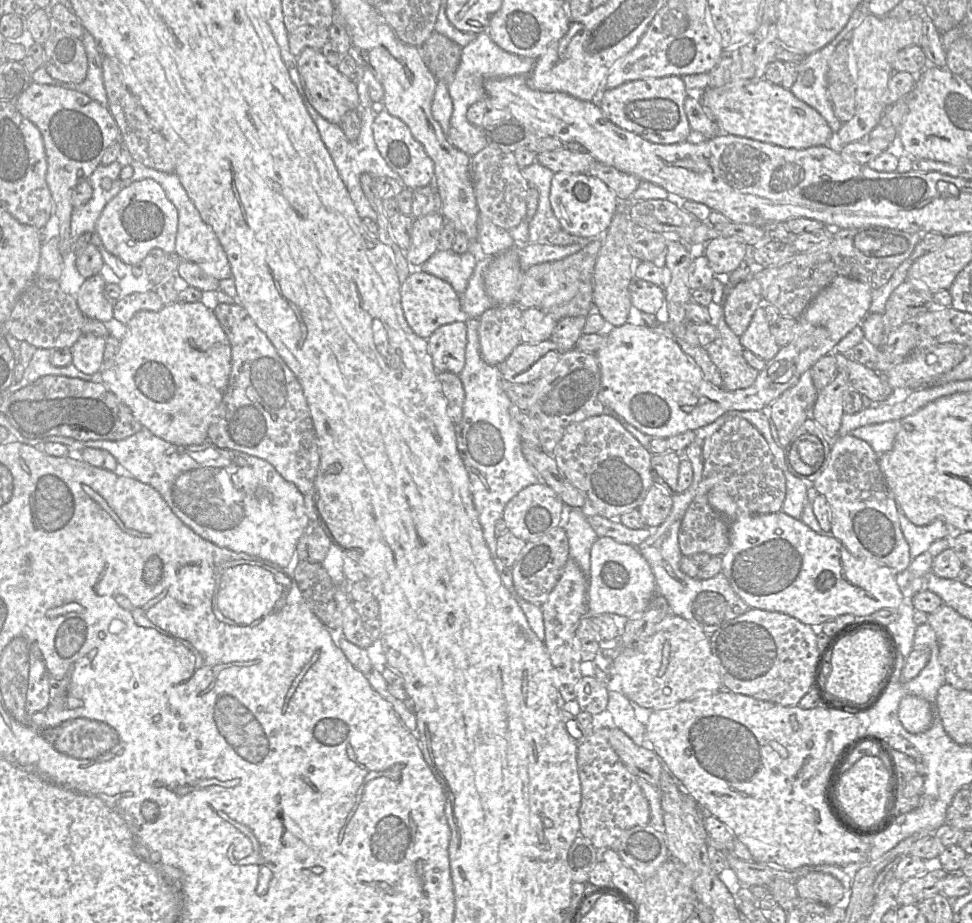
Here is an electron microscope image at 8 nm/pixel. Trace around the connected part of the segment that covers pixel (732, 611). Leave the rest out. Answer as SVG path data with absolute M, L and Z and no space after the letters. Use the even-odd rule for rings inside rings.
M728 411L717 418L714 422L695 430L695 439L684 450L686 457L692 464L693 480L687 490L677 493L672 497L672 508L666 520L657 528L650 528L651 535L644 540L637 549L649 563L656 581L657 593L662 595L668 602L672 614L680 616L698 626L704 633L715 632L723 623L732 620L749 609L749 606L735 593L729 581L723 573L709 579L691 578L680 567L682 554L679 548L679 530L685 512L697 494L699 483L702 479L704 464L712 448L714 433L733 417L741 417L749 421L762 434L773 456L780 465L786 465L784 449L772 438L769 422L760 411Z

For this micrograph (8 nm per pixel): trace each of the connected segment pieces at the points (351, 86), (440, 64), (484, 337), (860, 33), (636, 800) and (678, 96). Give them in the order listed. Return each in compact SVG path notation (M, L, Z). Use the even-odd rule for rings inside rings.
M305 48L297 56L297 67L304 92L314 109L327 121L338 124L341 117L358 107L356 84L329 64L321 50Z
M433 31L419 48L436 80L444 83L452 81L460 63L463 47Z
M516 304L492 306L479 318L481 357L499 366L522 343L523 309Z
M867 14L863 21L850 34L851 55L855 67L855 113L837 132L843 145L863 140L877 126L886 111L884 95L893 71L896 54L911 45L920 45L923 18L913 17L899 20L893 17L876 17Z
M595 728L589 735L583 735L577 749L577 765L581 783L581 805L578 811L580 834L599 851L607 848L617 852L623 833L650 821L650 806L637 777L620 760L609 743L610 728Z
M681 76L644 78L605 89L599 104L606 118L618 127L658 144L687 141L690 127L684 102L688 93Z

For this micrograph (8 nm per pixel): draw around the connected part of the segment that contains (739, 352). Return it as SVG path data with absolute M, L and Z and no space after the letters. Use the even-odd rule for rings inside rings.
M714 305L713 323L718 336L705 348L721 375L722 387L730 391L748 388L755 382L759 371L744 359L744 347L739 336L727 325L721 305Z

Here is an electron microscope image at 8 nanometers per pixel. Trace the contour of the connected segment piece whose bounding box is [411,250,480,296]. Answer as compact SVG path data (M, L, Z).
M438 250L421 266L411 266L411 273L423 271L432 274L448 282L462 296L467 289L469 279L474 272L479 257L480 253L478 251L457 254L452 250Z

